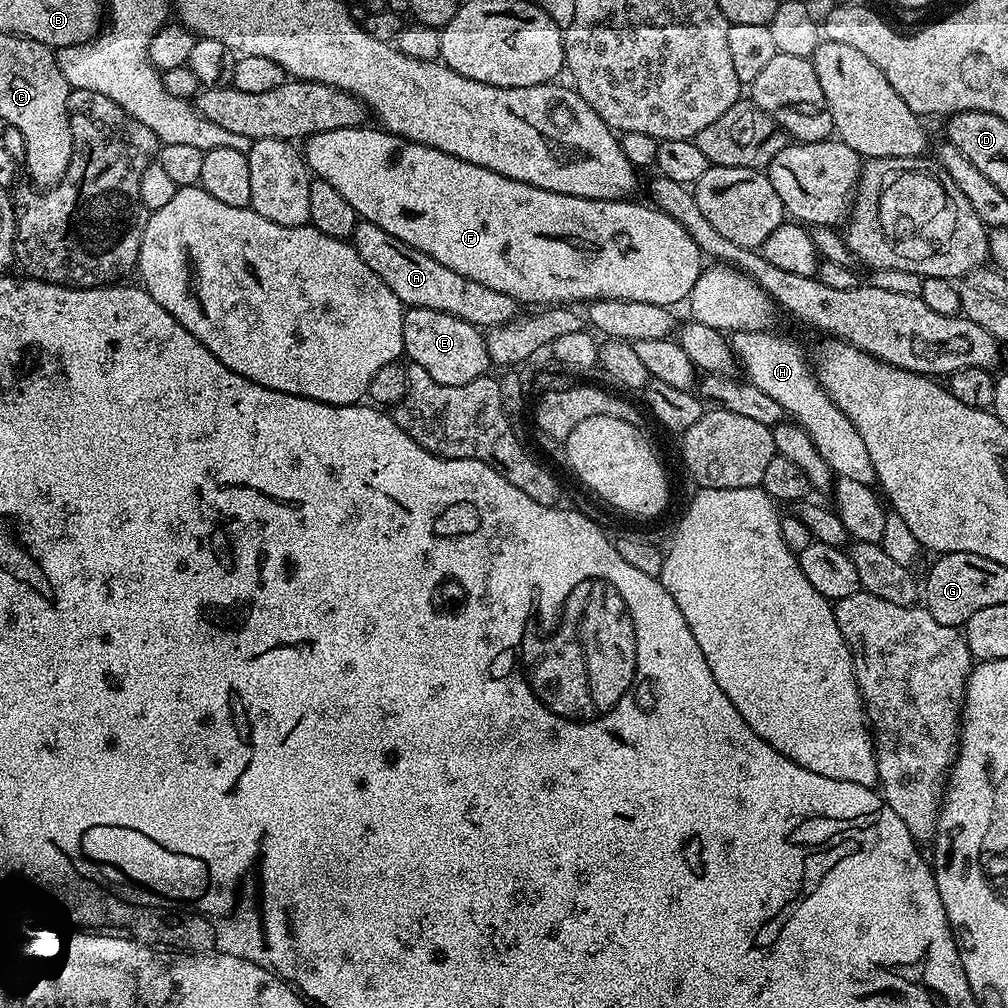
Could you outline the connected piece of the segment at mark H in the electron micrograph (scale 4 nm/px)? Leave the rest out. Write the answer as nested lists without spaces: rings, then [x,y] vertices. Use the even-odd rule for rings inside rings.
[[[740,331],[731,335],[730,343],[732,352],[737,356],[741,369],[745,370],[745,377],[749,383],[758,386],[764,394],[770,396],[784,408],[785,413],[810,433],[811,441],[817,447],[819,454],[825,458],[827,465],[830,466],[837,477],[849,478],[860,482],[869,487],[877,483],[876,471],[867,453],[866,442],[863,441],[861,434],[855,429],[854,424],[846,418],[842,410],[835,407],[833,400],[825,393],[824,388],[817,382],[815,371],[811,366],[809,357],[803,348],[792,338],[774,334],[775,331]]]

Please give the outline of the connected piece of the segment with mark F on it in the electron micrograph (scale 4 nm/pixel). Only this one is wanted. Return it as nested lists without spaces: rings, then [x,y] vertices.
[[[361,126],[358,128],[343,128],[342,130],[326,130],[322,134],[314,134],[307,137],[303,141],[302,151],[304,159],[307,160],[311,175],[318,180],[330,182],[330,186],[334,186],[334,190],[338,190],[338,194],[342,194],[342,198],[346,198],[346,202],[350,202],[350,206],[354,206],[357,217],[360,220],[369,220],[374,222],[374,226],[382,226],[382,230],[386,230],[386,234],[394,234],[394,238],[402,238],[402,242],[406,242],[410,246],[414,246],[418,250],[422,250],[422,254],[430,254],[430,258],[434,258],[434,262],[442,262],[442,266],[450,266],[450,270],[458,270],[458,274],[462,274],[462,278],[474,278],[474,282],[482,282],[482,286],[490,286],[490,290],[498,290],[502,294],[510,294],[510,298],[514,298],[521,305],[524,304],[540,304],[536,306],[552,306],[559,302],[561,305],[575,305],[575,300],[584,300],[583,302],[591,302],[594,300],[629,300],[630,302],[650,302],[651,304],[662,304],[665,306],[673,306],[679,300],[687,301],[694,290],[694,282],[698,282],[702,271],[702,253],[700,248],[694,242],[694,238],[690,238],[690,234],[686,234],[686,230],[682,230],[682,226],[674,219],[670,218],[670,214],[660,211],[659,208],[651,203],[643,202],[644,204],[635,204],[635,199],[627,200],[587,200],[586,198],[578,198],[570,194],[558,194],[550,190],[542,190],[538,186],[530,186],[526,182],[518,182],[514,178],[506,178],[502,174],[494,174],[494,170],[486,170],[482,166],[474,166],[470,162],[466,162],[462,158],[454,158],[445,152],[434,150],[425,144],[413,144],[411,140],[396,136],[392,132],[384,131],[383,127],[375,126],[376,128],[368,128],[369,126]]]

